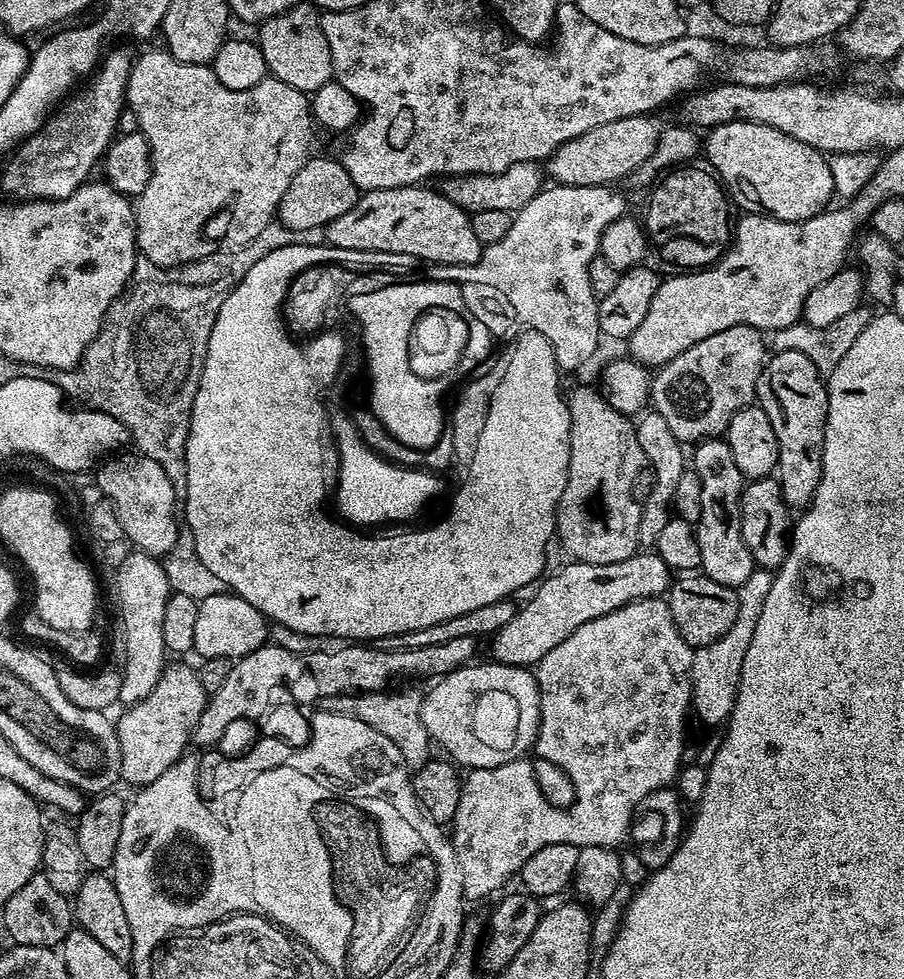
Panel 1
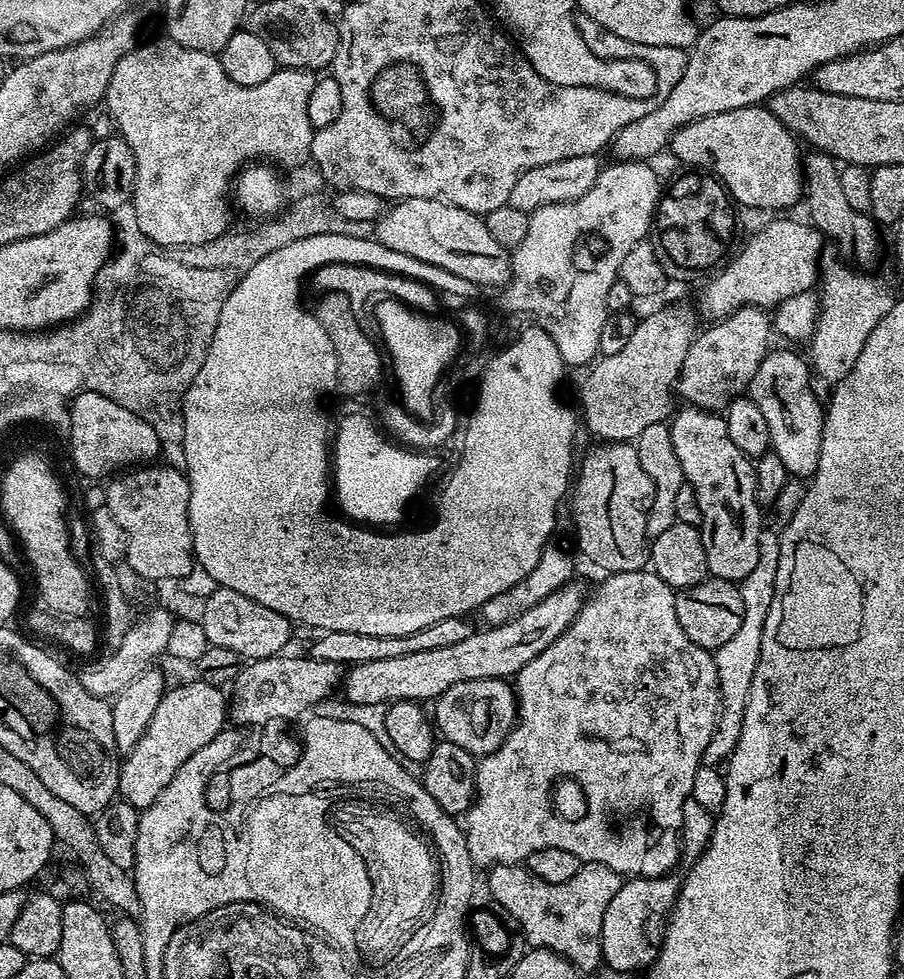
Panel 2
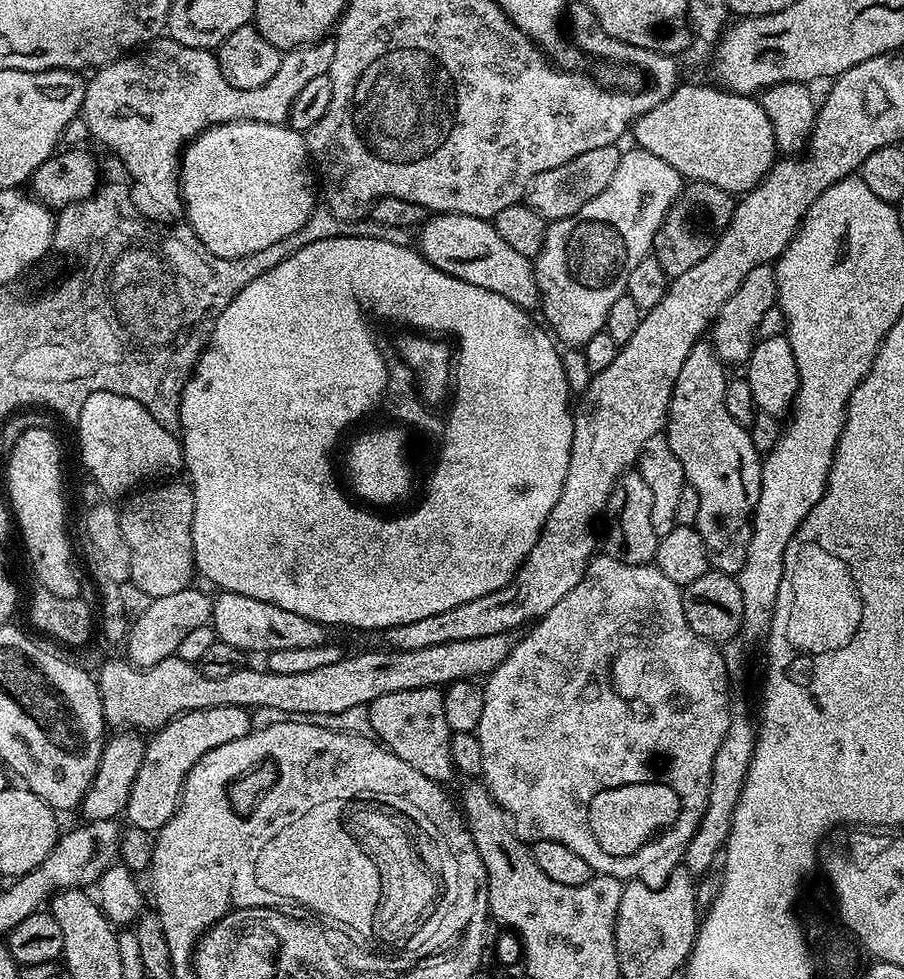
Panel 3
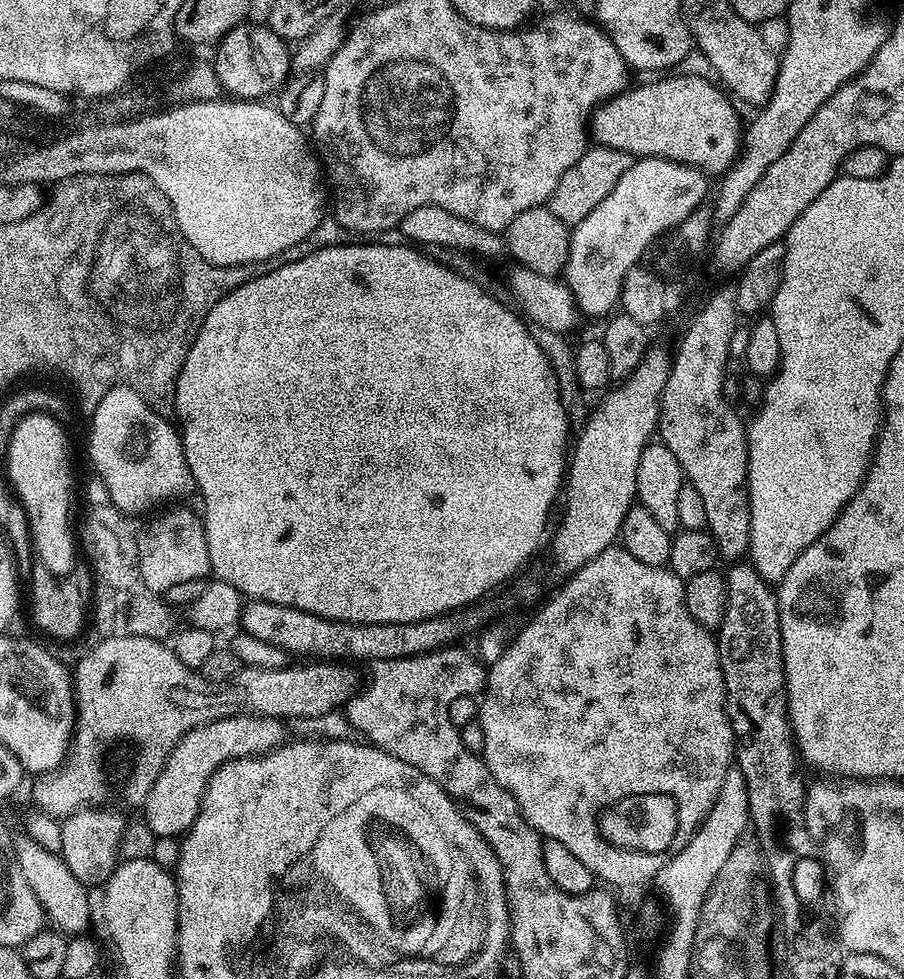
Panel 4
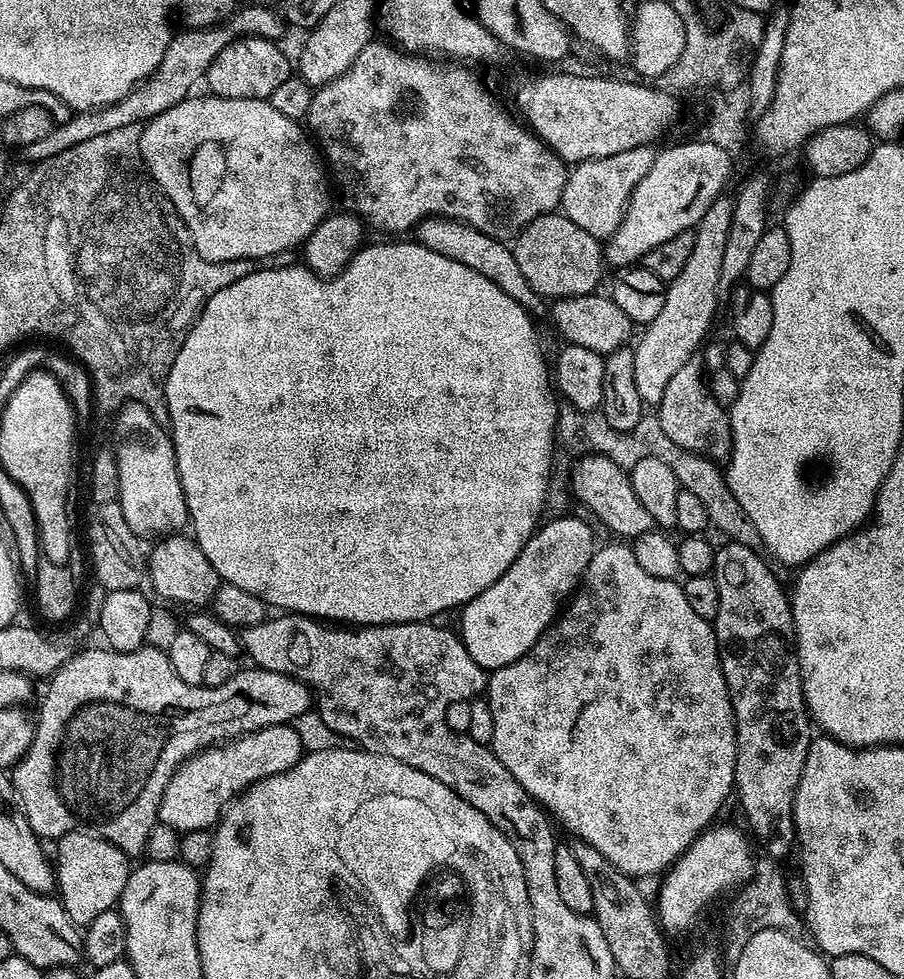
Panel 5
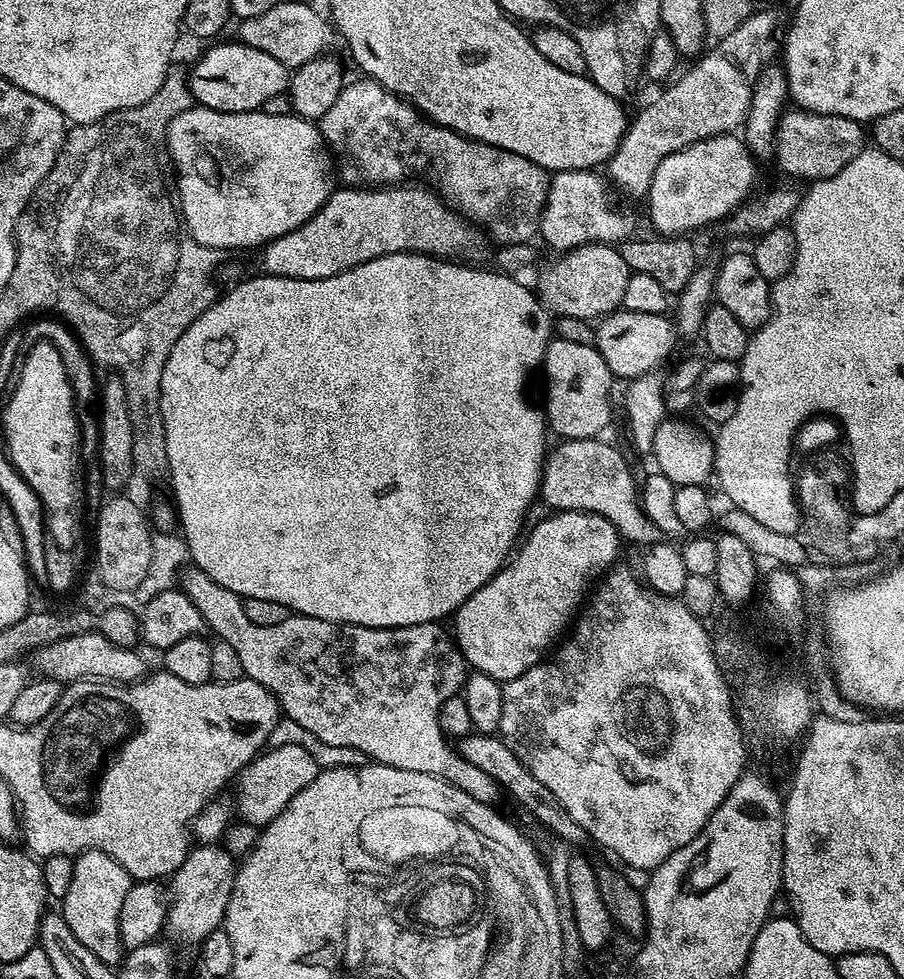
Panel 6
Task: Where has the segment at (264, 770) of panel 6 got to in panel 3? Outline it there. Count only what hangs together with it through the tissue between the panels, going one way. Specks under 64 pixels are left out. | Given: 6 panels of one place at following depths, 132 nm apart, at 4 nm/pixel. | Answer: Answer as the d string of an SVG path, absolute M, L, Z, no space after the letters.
M210 706L202 710L190 710L175 716L169 724L155 733L153 740L144 745L144 757L138 770L138 778L134 778L134 786L130 786L130 798L126 809L127 823L138 830L157 833L176 812L180 804L180 794L184 791L184 779L190 770L202 758L202 754L210 754L214 746L222 746L226 742L234 742L251 732L252 713L247 708L238 706Z

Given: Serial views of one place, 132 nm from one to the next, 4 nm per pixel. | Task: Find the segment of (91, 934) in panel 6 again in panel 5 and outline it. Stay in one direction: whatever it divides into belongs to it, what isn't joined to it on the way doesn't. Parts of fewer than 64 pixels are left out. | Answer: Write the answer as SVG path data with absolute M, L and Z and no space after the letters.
M91 830L67 832L65 836L55 841L54 848L57 852L57 856L54 856L54 867L58 899L63 904L66 914L70 914L70 918L77 926L92 924L94 918L98 918L98 914L106 914L119 905L120 895L126 886L126 878L130 871L130 857L125 852L118 850L118 846L97 836Z

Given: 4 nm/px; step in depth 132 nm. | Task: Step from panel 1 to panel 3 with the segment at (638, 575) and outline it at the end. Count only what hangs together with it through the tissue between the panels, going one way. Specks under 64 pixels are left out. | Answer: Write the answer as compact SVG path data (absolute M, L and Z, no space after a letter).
M507 632L490 634L486 638L466 638L462 642L442 642L438 646L426 646L422 650L402 650L393 652L360 652L357 656L345 655L343 660L333 662L331 666L321 666L318 670L310 670L306 674L274 674L263 667L246 666L242 670L234 670L227 678L206 678L197 665L180 660L175 656L167 656L149 668L137 668L127 659L108 660L98 671L100 697L104 711L104 723L116 730L159 730L169 724L175 716L190 710L202 710L210 706L238 706L239 708L261 708L274 706L274 710L286 710L290 714L342 714L342 710L350 710L353 706L367 706L386 694L398 694L402 690L418 690L419 688L440 688L456 680L471 680L487 677L508 656L514 640Z

